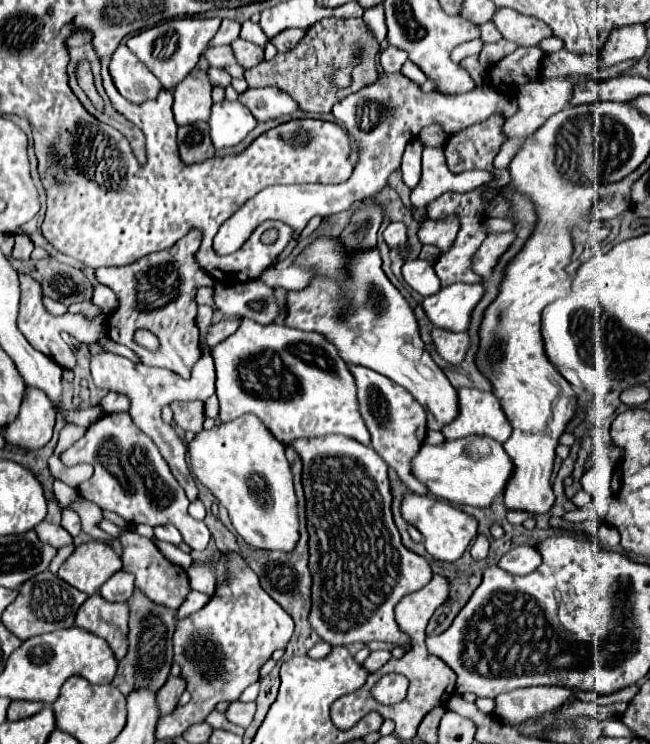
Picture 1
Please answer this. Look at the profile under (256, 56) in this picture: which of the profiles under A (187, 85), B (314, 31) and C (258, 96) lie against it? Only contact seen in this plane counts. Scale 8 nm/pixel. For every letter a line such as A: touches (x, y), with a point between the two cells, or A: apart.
A: apart
B: touches (255, 65)
C: apart

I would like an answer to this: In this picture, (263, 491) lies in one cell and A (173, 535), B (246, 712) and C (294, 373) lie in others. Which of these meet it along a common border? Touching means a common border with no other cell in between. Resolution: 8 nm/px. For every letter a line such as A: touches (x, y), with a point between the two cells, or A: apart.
A: apart
B: apart
C: touches (263, 425)

